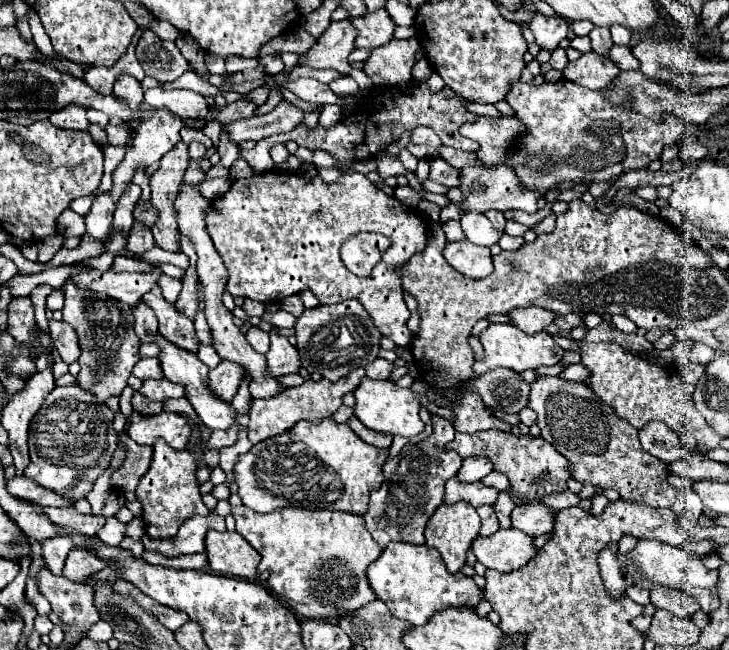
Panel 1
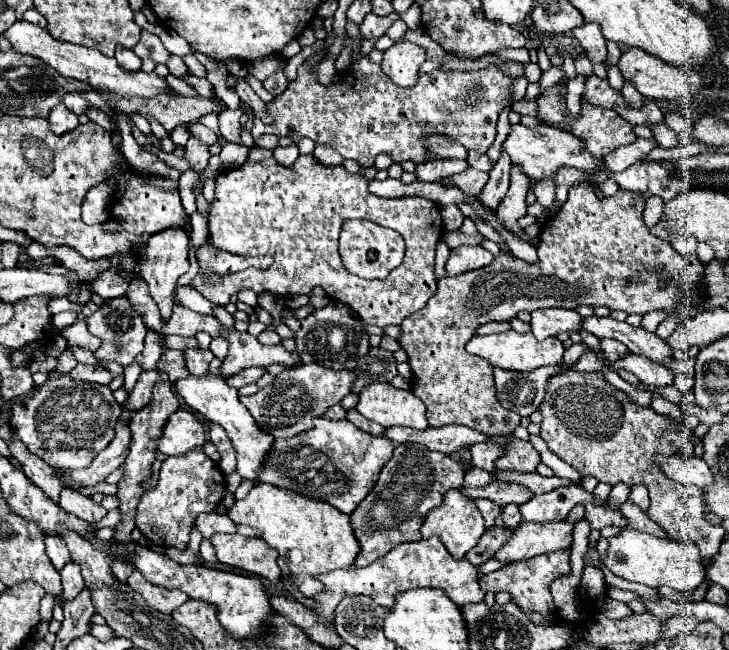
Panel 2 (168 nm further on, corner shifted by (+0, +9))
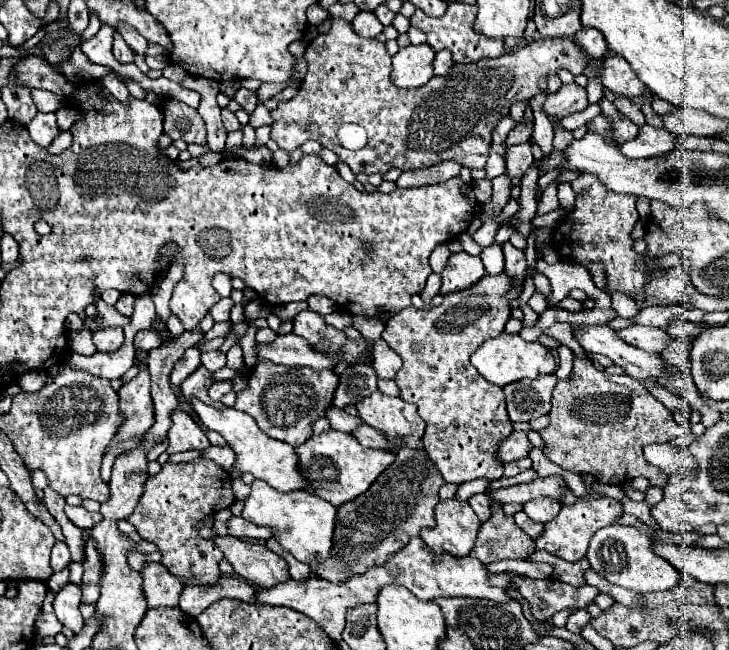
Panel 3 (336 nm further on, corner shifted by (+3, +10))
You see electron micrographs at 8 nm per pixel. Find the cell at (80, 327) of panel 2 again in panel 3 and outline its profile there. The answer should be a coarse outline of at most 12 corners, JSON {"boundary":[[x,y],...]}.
{"boundary":[[122,328],[92,332],[98,352],[114,352],[124,342]]}

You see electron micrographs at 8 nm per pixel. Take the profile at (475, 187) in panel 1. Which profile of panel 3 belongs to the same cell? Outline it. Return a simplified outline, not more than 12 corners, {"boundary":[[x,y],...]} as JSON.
{"boundary":[[644,124],[618,148],[626,158],[652,158],[674,150],[668,130]]}

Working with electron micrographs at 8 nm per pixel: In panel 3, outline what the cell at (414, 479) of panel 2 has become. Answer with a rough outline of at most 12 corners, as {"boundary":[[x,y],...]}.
{"boundary":[[400,448],[362,496],[338,508],[330,558],[342,582],[382,566],[434,526],[442,474]]}

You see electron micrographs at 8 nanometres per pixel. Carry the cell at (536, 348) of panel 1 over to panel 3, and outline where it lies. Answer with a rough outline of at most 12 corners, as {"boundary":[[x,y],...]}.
{"boundary":[[506,334],[482,342],[470,360],[506,386],[556,370],[540,342]]}

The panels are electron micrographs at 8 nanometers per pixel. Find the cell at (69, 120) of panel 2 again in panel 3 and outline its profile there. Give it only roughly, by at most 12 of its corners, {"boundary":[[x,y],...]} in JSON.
{"boundary":[[38,112],[26,128],[48,148],[60,134],[54,112]]}

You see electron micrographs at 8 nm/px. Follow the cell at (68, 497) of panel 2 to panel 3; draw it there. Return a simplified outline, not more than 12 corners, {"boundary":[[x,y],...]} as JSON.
{"boundary":[[68,506],[66,516],[78,528],[92,528],[100,512],[84,506]]}

